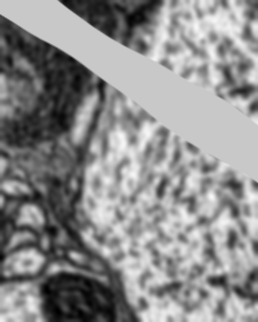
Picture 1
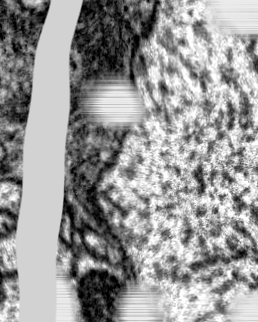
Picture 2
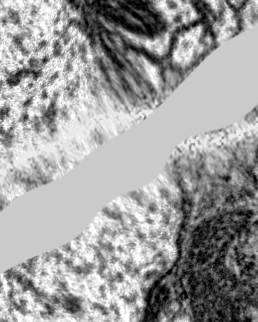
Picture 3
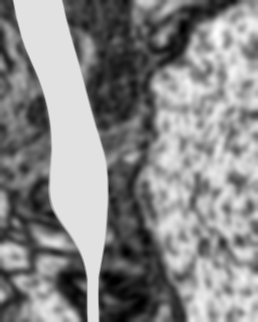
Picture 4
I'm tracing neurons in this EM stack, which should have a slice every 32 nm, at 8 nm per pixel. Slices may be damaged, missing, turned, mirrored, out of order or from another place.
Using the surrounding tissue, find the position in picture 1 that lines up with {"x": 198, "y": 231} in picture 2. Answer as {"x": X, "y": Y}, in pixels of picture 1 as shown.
{"x": 165, "y": 256}

